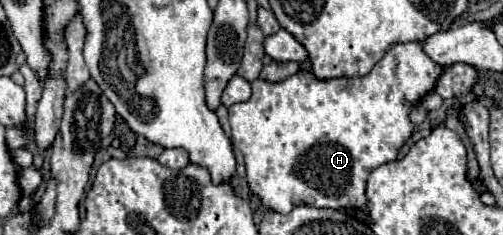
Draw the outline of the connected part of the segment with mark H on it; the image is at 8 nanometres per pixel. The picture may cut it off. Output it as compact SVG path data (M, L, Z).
M419 41L397 43L365 77L341 77L341 79L317 79L311 71L301 69L297 75L287 77L281 83L269 83L257 79L251 83L253 95L245 103L229 107L229 123L233 147L245 157L249 187L265 207L277 213L289 213L297 205L315 205L331 209L363 207L365 181L369 173L393 161L411 137L409 109L423 99L435 87L437 77L443 73L441 65L435 65L421 49Z

